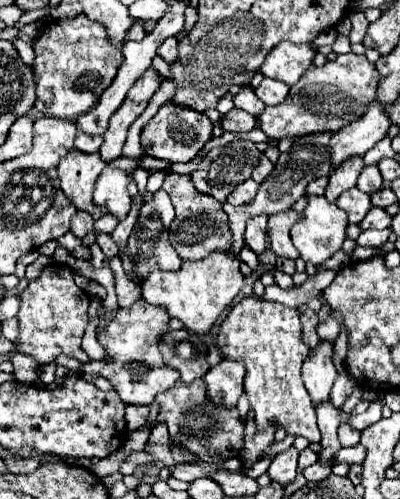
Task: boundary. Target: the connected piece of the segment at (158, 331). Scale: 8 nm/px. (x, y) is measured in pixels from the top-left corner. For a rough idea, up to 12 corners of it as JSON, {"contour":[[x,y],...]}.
{"contour":[[162,306],[120,308],[98,340],[102,376],[124,404],[146,404],[180,378],[150,336],[168,330]]}

